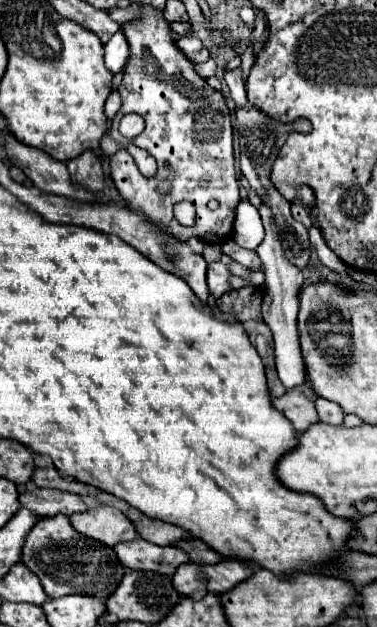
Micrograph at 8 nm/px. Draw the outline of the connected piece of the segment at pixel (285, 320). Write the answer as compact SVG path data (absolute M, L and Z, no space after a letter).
M261 205L259 209L263 225L265 225L265 239L259 243L257 247L257 255L265 267L265 297L263 297L263 319L265 323L271 327L273 331L273 339L275 339L275 363L277 363L277 375L281 379L283 385L291 385L297 387L305 381L305 363L301 357L301 349L299 349L299 337L297 337L297 311L299 311L299 289L303 283L303 273L299 267L291 265L285 257L283 257L283 249L279 243L279 237L275 233L275 225L273 225L273 217L269 207Z

